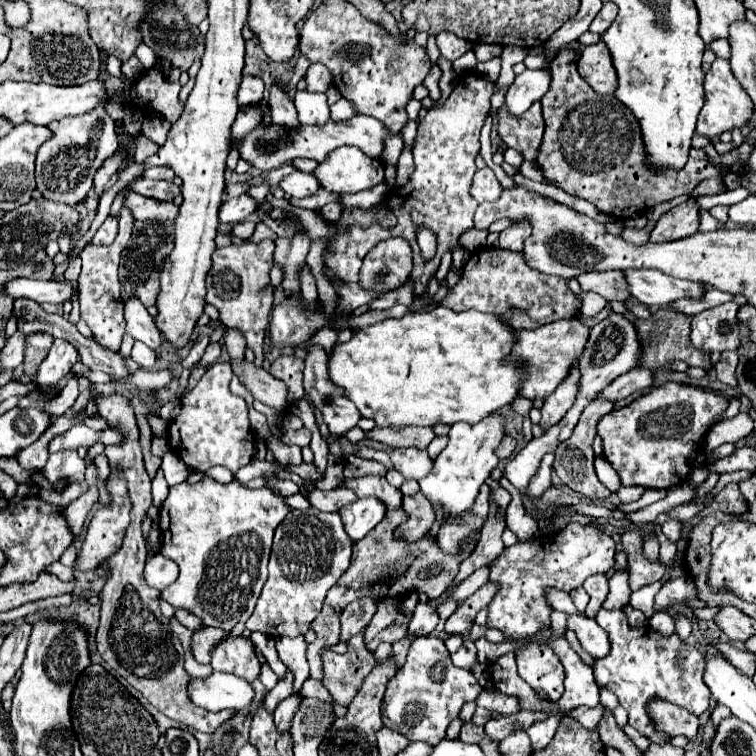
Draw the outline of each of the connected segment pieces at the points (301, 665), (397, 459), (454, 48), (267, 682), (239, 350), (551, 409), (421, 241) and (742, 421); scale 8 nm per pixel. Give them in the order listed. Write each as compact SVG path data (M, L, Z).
M279 637L277 639L277 651L279 659L287 665L287 669L293 673L293 693L299 693L303 683L309 679L309 665L305 659L307 643L303 637Z
M385 447L385 453L391 457L395 471L399 471L405 479L423 479L429 475L433 461L429 459L427 451L417 449L417 447L407 447L407 449L393 449Z
M441 31L437 35L437 47L441 51L441 55L449 61L455 61L459 59L463 53L467 53L469 49L473 49L473 45L461 37L457 37L455 33L451 31Z
M263 663L261 666L261 683L267 687L267 689L273 689L277 685L277 675L271 671L271 667L267 663Z
M229 329L225 333L225 349L229 351L231 358L243 358L245 354L245 337L239 329Z
M573 367L571 375L567 375L567 379L563 379L563 385L559 385L555 389L555 393L545 399L545 405L541 409L543 417L539 421L539 427L543 431L553 427L555 423L559 423L563 419L563 415L571 409L575 395L577 395L577 387L579 387L579 371L577 371L577 367Z
M421 226L417 229L417 242L425 260L430 260L436 253L436 236L427 227Z
M739 413L737 417L721 421L709 429L705 451L717 449L723 443L737 443L739 439L747 437L751 431L753 431L753 419L747 413Z

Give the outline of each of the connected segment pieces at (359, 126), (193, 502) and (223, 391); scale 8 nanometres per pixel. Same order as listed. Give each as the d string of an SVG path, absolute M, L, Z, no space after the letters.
M353 115L347 121L329 119L327 123L323 123L319 127L299 125L295 129L279 127L279 125L273 125L273 123L263 125L263 121L261 121L249 135L243 137L243 141L237 141L235 137L231 137L231 147L237 147L239 157L243 161L247 161L253 169L271 171L271 169L281 167L283 163L293 161L295 157L307 157L307 159L323 161L329 151L343 147L343 145L355 145L365 155L379 157L381 151L383 151L383 139L387 135L389 135L389 131L383 127L383 123L379 123L375 117L367 117L367 115Z
M203 477L199 483L179 483L169 487L169 495L161 505L161 519L165 525L159 525L163 533L160 553L179 565L179 577L163 591L163 599L175 609L185 609L201 617L207 627L231 631L239 621L247 621L267 581L267 561L271 553L273 531L289 511L291 509L285 505L283 497L277 497L267 487L247 489L237 481L221 485L213 477Z
M227 363L212 364L198 384L189 393L185 393L181 415L175 421L169 423L169 445L185 461L185 465L191 471L207 471L213 465L223 465L223 467L227 467L227 469L231 469L235 473L253 459L255 435L253 435L251 425L249 425L247 403L245 403L245 399L235 397L229 391L231 377L233 377L233 373L231 373L231 367L227 367Z

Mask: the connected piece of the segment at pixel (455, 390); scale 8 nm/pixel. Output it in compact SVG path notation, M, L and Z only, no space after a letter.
M437 307L433 311L423 311L423 313L405 313L403 317L393 317L393 319L385 319L385 321L379 321L375 325L369 325L369 327L363 327L363 329L357 329L353 333L353 337L345 343L335 343L331 347L331 353L329 353L329 361L327 361L327 367L329 367L329 379L343 389L343 395L353 401L361 413L361 417L367 417L367 419L373 419L377 427L409 427L409 425L419 425L419 427L433 427L437 423L445 423L445 425L453 425L457 421L465 421L469 425L475 425L479 423L483 417L487 417L489 413L493 411L499 411L501 407L509 405L515 397L517 397L517 391L519 391L519 379L523 375L523 369L515 363L501 363L501 359L507 357L507 353L511 351L511 343L515 343L515 337L513 337L513 329L503 323L497 315L489 315L489 313L479 313L475 309L467 309L467 311L461 311L461 313L455 313L451 309L445 309L445 307Z

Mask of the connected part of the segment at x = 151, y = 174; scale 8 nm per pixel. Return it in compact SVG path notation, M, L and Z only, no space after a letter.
M151 167L143 173L143 177L147 179L163 179L163 181L173 181L175 173L169 167Z

